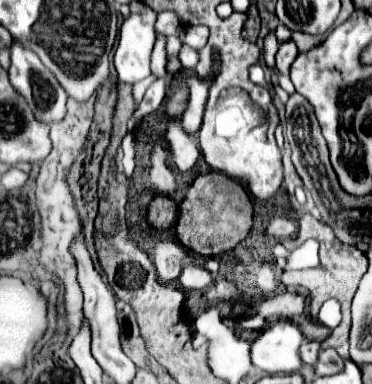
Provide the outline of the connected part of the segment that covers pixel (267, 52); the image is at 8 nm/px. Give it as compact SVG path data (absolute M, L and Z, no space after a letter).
M270 32L264 38L264 47L262 50L263 59L265 61L265 65L268 69L272 69L273 73L277 73L277 69L275 66L275 54L278 45L278 40L275 36L274 32Z

